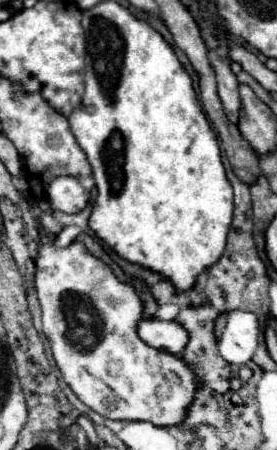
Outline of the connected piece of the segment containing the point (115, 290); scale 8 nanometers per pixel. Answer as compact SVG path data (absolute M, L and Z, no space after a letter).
M40 229L40 247L36 257L36 291L42 305L44 335L48 337L54 361L62 373L66 385L76 393L76 397L108 419L122 421L148 421L160 427L180 425L188 417L188 407L192 405L194 393L200 387L200 379L190 371L182 357L154 349L146 345L138 335L136 327L142 319L144 303L140 293L130 283L122 283L110 265L94 257L84 243L72 241L66 247L58 247L52 233Z

